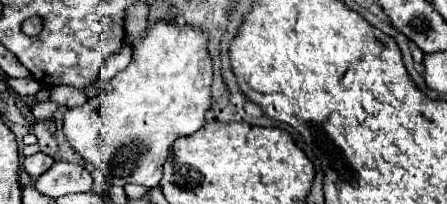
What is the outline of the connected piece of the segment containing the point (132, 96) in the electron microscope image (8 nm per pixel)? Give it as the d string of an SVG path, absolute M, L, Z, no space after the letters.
M156 21L144 37L132 43L132 61L116 77L104 83L100 95L80 107L66 109L66 139L84 161L104 171L112 185L140 183L156 187L162 177L162 165L170 157L172 143L182 135L192 135L204 125L204 115L212 105L212 59L208 53L208 33L174 21Z

